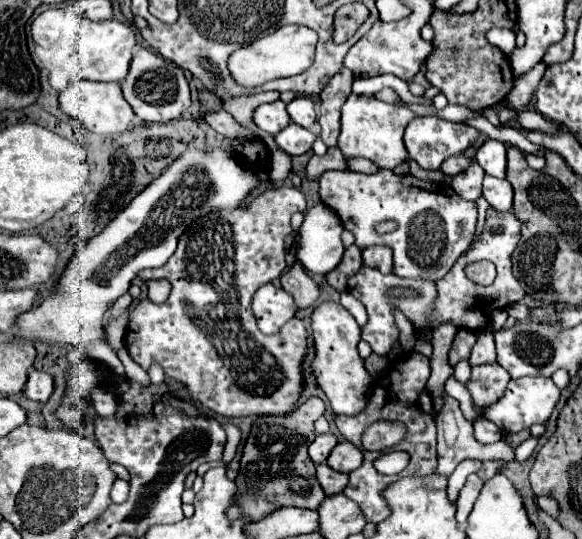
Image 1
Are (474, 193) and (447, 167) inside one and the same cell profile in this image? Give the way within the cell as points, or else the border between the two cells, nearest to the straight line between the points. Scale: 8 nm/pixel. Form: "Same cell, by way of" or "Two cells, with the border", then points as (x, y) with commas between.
Two cells, with the border (454, 176), (461, 174), (462, 172), (464, 172), (464, 170), (467, 170), (475, 161)

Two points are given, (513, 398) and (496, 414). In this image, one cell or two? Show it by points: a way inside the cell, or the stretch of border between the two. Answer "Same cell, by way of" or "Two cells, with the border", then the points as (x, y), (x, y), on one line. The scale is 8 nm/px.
Same cell, by way of (506, 408)

